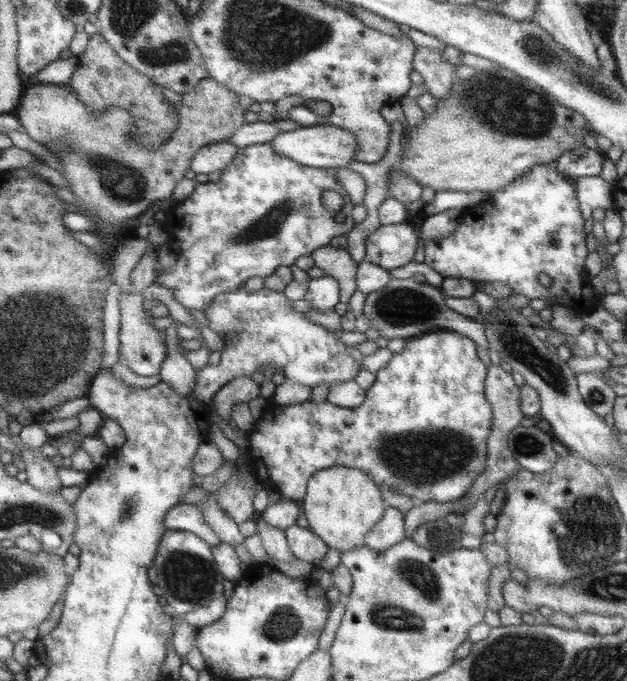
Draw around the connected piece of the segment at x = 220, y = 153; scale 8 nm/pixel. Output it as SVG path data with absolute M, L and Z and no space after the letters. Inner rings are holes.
M221 141L202 146L191 159L189 170L194 174L211 174L228 166L235 156L237 146L231 142Z

